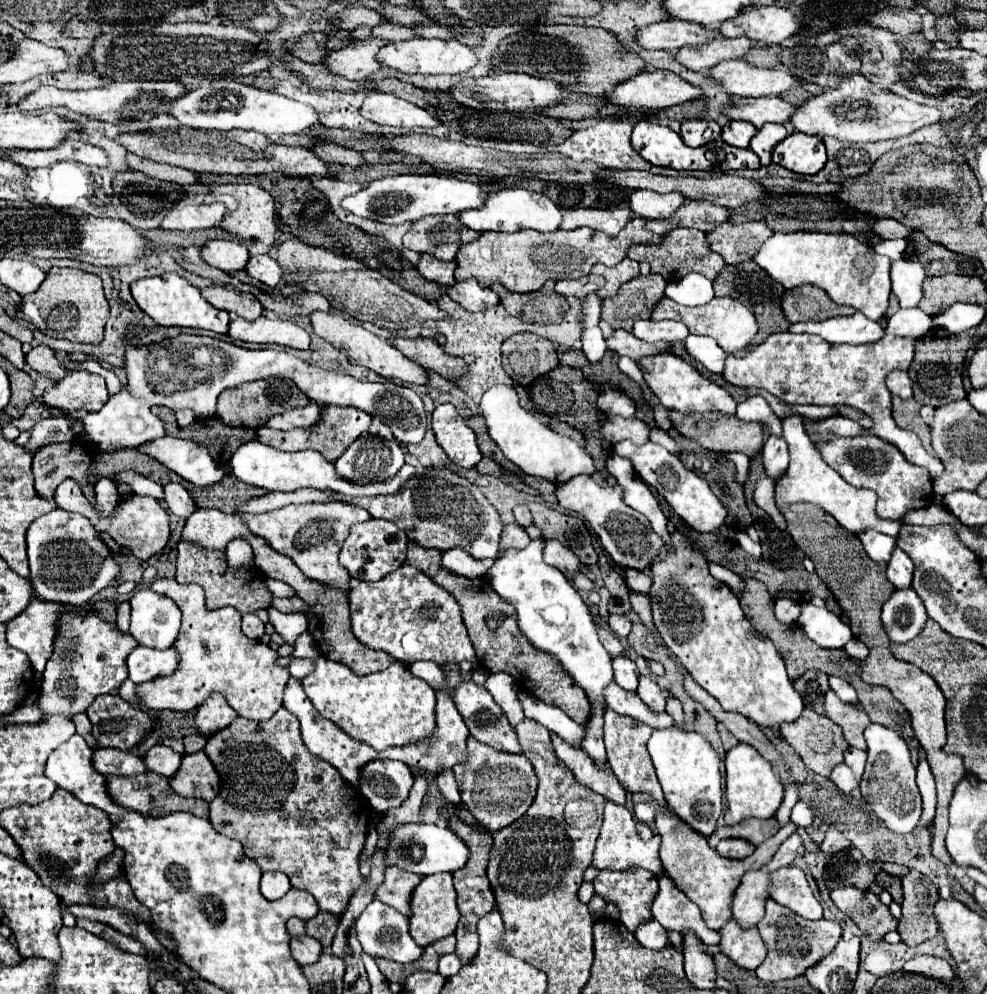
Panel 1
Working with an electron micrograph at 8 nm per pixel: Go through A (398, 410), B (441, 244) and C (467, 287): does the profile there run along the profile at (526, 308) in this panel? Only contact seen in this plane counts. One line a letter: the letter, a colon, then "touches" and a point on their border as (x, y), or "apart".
A: apart
B: apart
C: touches (496, 293)

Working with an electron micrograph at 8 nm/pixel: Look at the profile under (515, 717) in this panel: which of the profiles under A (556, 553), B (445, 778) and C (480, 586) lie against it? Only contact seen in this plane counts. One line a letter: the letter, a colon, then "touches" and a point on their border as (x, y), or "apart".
A: apart
B: apart
C: touches (507, 674)

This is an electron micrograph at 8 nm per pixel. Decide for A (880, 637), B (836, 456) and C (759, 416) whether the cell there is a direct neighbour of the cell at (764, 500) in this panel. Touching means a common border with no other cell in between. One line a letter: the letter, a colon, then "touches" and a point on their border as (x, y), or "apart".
A: touches (783, 516)
B: apart
C: apart

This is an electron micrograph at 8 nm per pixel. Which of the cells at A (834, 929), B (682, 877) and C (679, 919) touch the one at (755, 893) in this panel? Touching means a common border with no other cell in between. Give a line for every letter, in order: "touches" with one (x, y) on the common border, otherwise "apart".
A: touches (764, 912)
B: touches (738, 886)
C: apart

